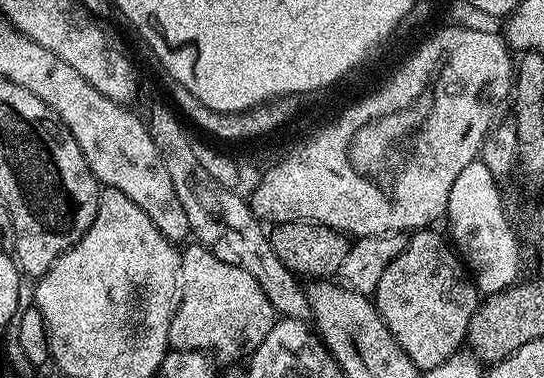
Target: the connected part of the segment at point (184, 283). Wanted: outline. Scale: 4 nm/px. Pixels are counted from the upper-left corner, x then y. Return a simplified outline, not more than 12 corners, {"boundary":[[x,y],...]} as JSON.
{"boundary":[[198,242],[179,257],[170,347],[246,361],[275,308]]}

